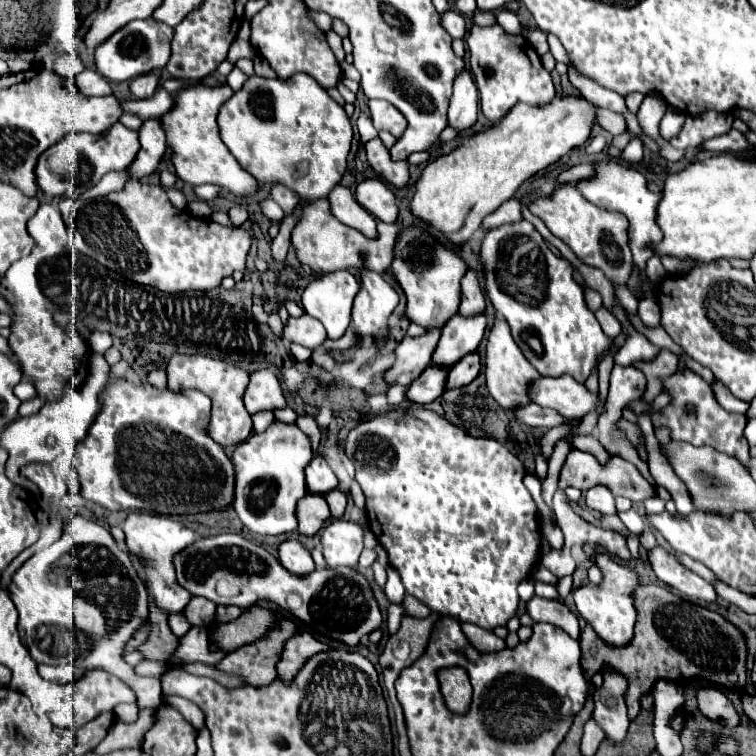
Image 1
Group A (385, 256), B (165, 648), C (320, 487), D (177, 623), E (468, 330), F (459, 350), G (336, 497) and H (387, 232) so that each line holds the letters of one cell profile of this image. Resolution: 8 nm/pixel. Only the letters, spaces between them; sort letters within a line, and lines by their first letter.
A H
B
C
D
E F
G

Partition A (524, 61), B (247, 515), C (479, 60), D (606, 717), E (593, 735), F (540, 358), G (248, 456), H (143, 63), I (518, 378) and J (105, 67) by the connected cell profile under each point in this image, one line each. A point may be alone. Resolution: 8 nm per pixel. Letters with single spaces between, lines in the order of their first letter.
A C
B G
D
E
F
H J
I

